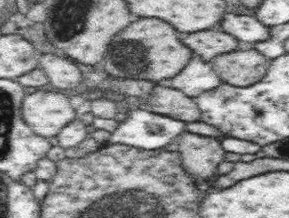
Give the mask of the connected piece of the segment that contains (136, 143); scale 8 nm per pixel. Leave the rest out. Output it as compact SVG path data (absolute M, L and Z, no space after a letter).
M134 106L102 147L125 145L148 151L162 149L173 141L176 135L185 132L185 124L176 118L148 113L140 106Z

